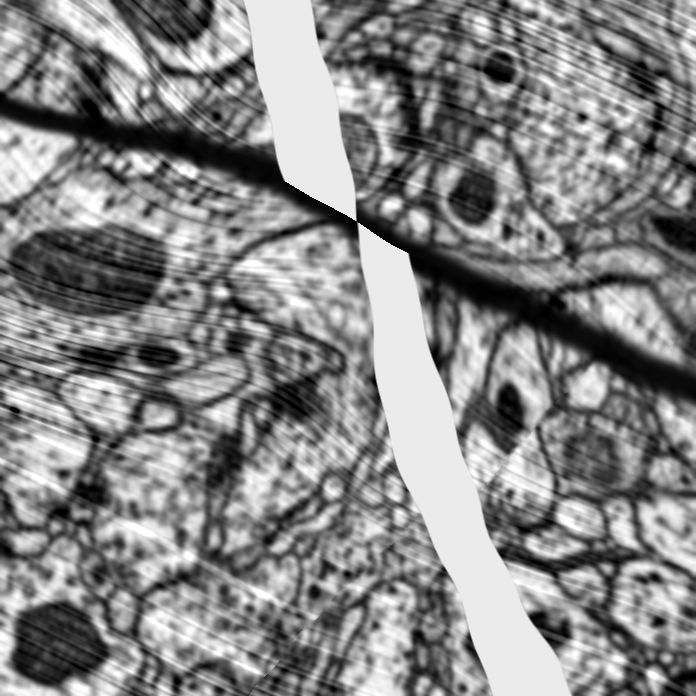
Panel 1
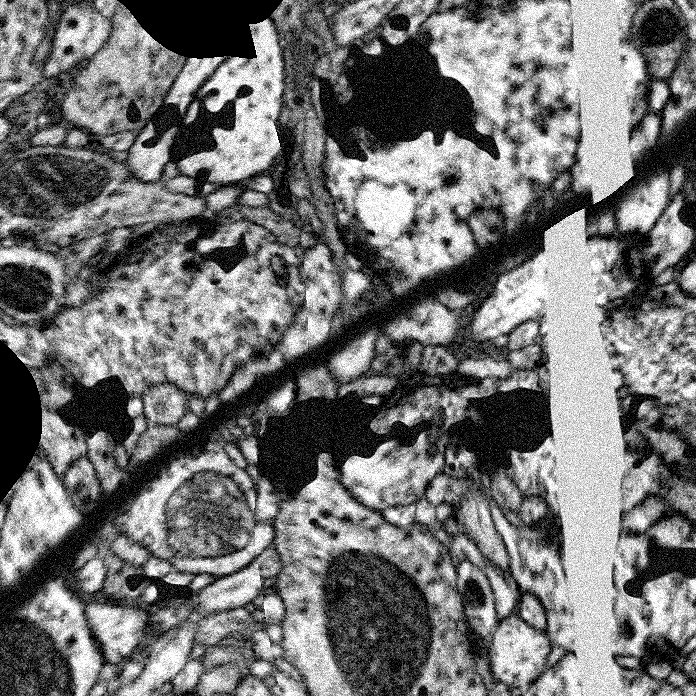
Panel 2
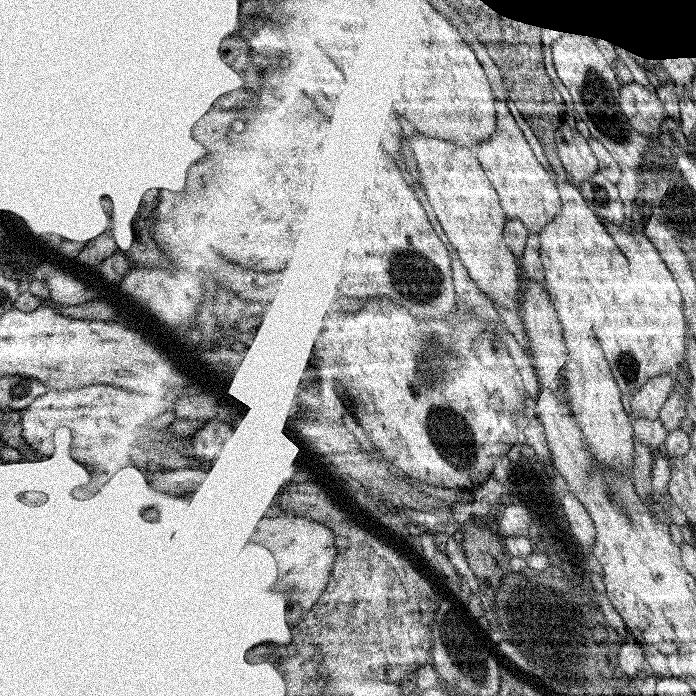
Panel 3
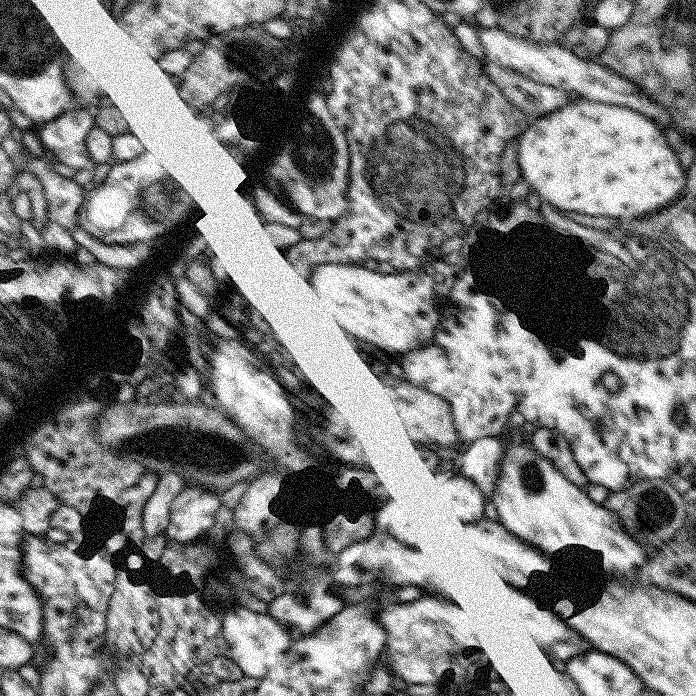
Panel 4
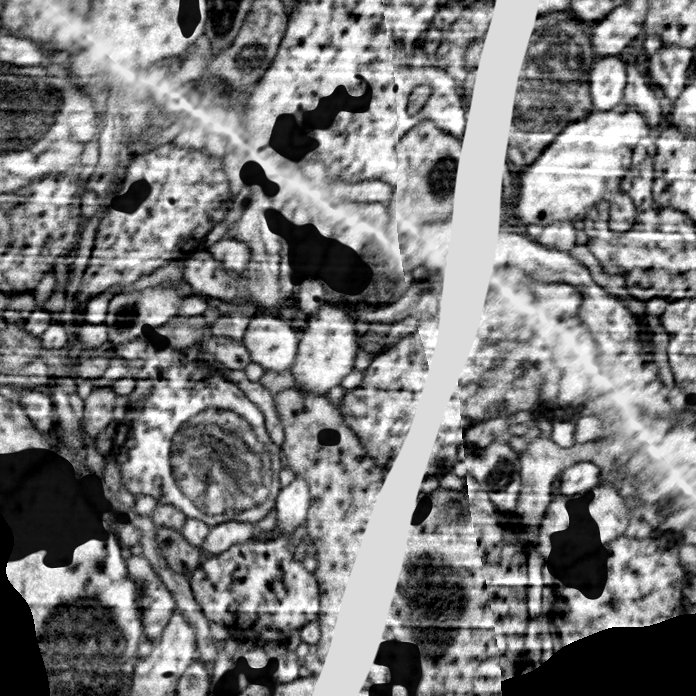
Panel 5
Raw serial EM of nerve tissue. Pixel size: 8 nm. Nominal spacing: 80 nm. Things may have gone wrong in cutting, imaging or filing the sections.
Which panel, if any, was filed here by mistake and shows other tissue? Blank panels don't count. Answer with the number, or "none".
3

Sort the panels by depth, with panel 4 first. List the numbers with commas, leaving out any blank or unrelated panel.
4, 2, 1, 5

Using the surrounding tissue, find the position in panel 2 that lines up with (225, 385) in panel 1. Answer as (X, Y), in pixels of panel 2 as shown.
(493, 532)

